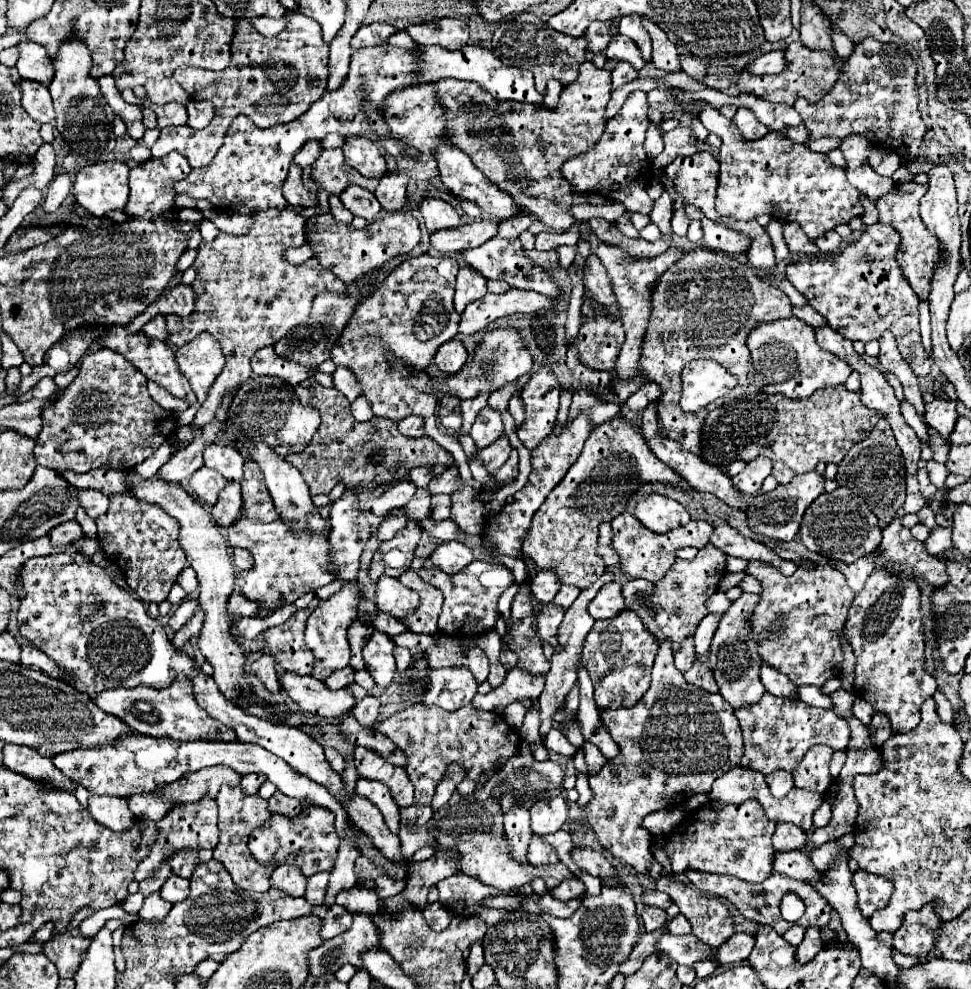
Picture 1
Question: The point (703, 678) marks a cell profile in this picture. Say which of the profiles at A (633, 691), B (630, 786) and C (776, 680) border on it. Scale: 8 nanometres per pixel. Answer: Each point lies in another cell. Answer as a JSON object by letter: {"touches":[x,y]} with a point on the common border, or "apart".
{"A":"apart","B":{"touches":[696,686]},"C":"apart"}

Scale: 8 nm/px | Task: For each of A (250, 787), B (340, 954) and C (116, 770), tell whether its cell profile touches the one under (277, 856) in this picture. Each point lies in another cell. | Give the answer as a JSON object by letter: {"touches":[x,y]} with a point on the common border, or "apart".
{"A":"apart","B":"apart","C":{"touches":[333,821]}}

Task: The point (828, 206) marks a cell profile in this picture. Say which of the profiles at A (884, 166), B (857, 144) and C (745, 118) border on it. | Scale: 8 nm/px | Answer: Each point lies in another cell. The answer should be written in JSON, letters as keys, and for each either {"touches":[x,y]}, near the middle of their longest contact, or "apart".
{"A":"apart","B":{"touches":[851,183]},"C":{"touches":[741,135]}}

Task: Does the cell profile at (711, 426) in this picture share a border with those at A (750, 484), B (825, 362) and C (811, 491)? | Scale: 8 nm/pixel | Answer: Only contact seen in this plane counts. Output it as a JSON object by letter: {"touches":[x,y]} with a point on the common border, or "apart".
{"A":{"touches":[766,457]},"B":{"touches":[800,398]},"C":{"touches":[795,475]}}

